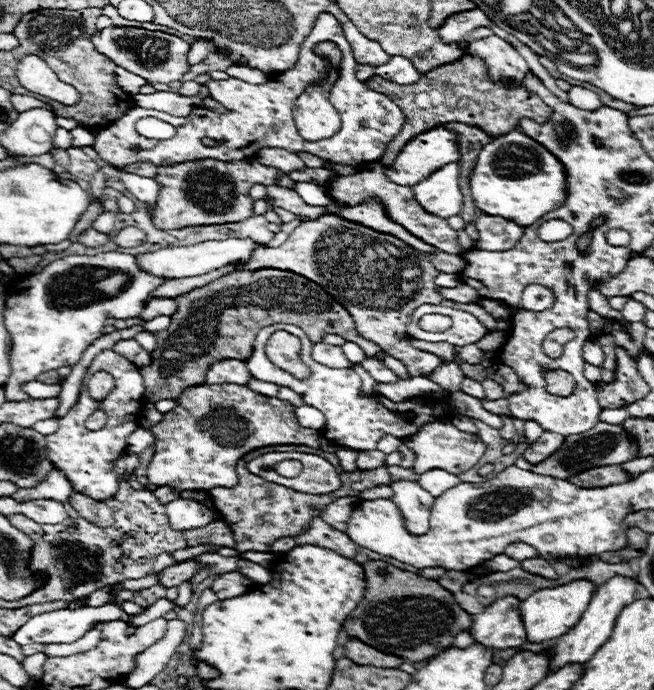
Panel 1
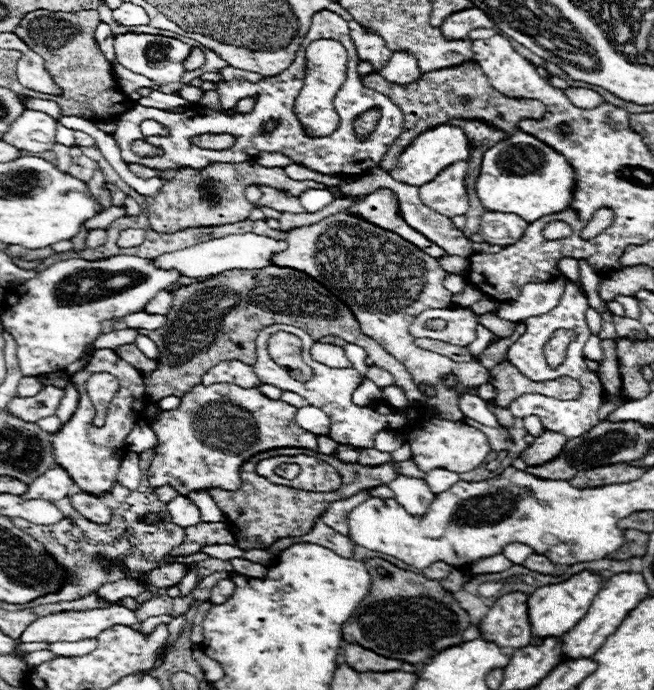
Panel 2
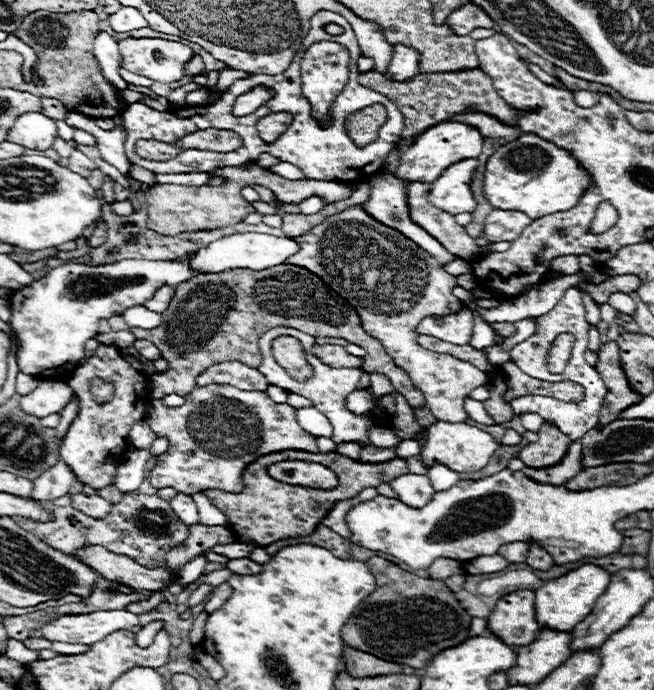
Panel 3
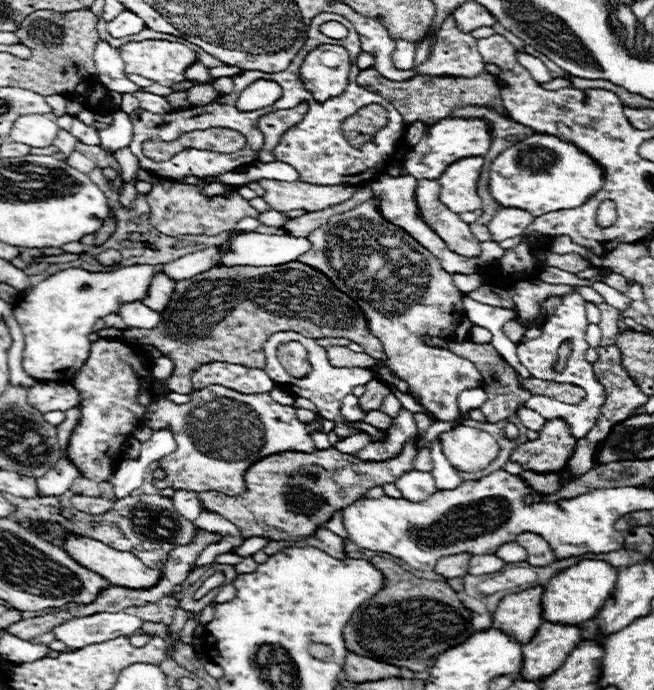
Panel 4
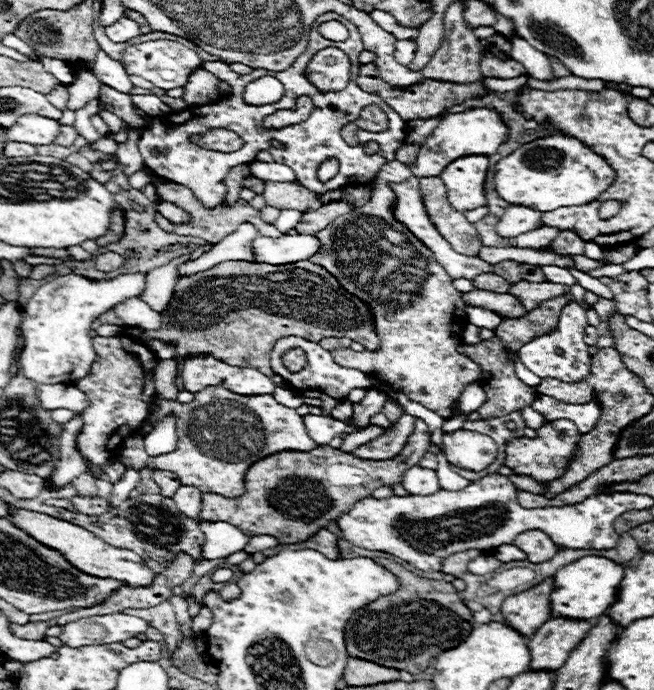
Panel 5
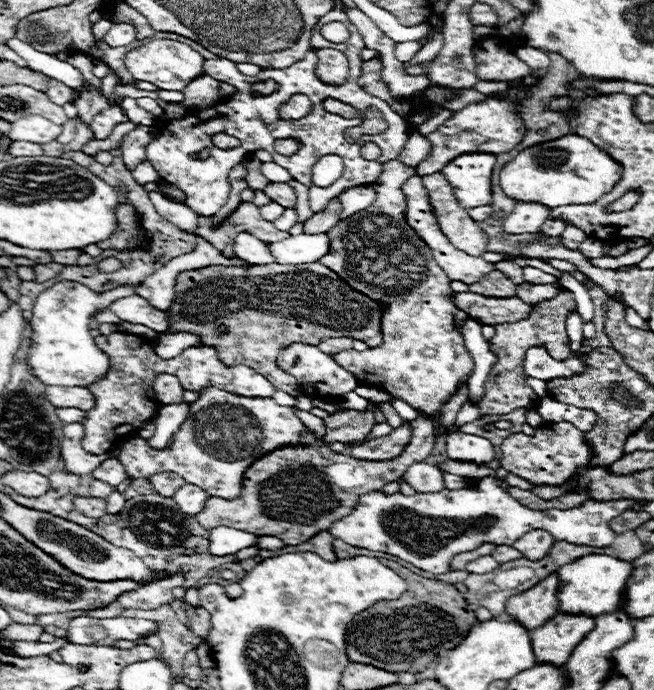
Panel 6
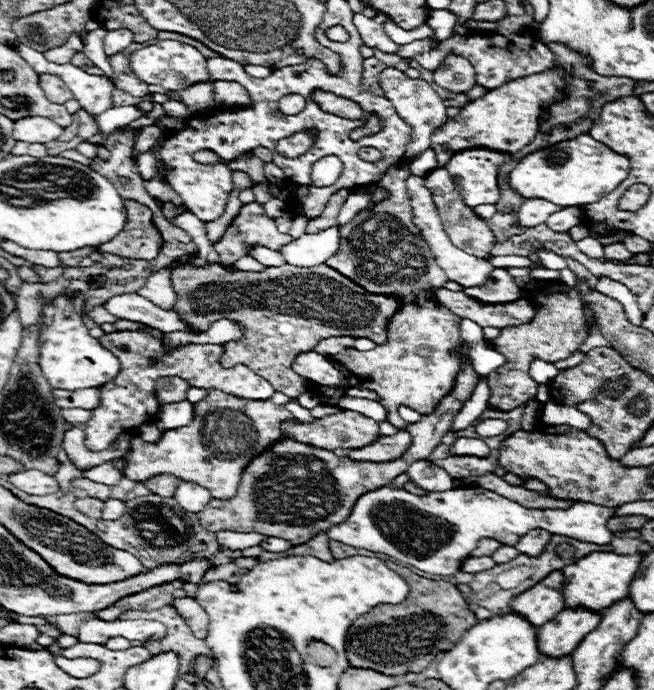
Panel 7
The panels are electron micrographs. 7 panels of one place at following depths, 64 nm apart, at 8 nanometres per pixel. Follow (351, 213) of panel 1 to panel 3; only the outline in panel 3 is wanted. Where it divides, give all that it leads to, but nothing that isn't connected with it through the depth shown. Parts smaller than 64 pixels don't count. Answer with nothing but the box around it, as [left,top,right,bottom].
[364,174,458,266]

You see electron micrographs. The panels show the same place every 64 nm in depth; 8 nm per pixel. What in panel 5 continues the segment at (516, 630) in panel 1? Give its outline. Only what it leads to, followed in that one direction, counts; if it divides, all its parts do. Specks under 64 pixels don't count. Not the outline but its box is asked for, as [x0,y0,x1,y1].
[502,578,554,638]

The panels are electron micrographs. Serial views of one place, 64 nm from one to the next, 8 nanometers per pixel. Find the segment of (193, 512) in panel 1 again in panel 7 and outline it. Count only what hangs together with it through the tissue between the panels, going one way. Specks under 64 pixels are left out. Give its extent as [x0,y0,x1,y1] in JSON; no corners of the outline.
[174,482,212,512]

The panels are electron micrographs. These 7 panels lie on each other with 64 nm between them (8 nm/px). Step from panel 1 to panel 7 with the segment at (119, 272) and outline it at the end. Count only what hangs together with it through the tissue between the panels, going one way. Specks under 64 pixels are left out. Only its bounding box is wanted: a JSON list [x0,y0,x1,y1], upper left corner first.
[40,246,286,392]

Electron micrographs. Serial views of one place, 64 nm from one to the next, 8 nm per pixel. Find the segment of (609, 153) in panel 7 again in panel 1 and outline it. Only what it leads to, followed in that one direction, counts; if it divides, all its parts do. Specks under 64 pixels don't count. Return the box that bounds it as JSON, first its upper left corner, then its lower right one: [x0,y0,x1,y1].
[472,130,566,226]

